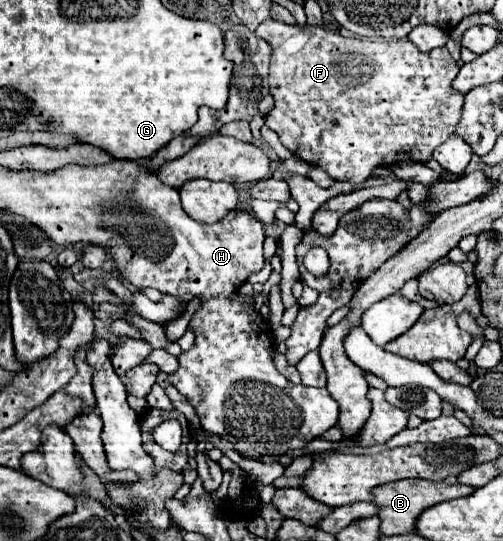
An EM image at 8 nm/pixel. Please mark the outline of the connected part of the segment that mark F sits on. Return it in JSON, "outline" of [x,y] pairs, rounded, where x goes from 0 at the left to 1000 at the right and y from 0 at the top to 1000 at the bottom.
{"outline":[[[527,35],[511,57],[515,68],[523,68],[539,87],[543,87],[543,105],[539,105],[539,135],[535,135],[535,168],[547,183],[547,201],[527,216],[527,231],[535,231],[559,257],[559,264],[583,279],[583,287],[590,287],[594,294],[630,305],[638,312],[646,312],[646,320],[662,331],[662,335],[698,335],[698,338],[722,338],[726,331],[734,331],[734,323],[742,320],[746,309],[773,309],[785,301],[801,301],[801,298],[817,298],[817,301],[849,301],[857,294],[861,275],[873,264],[885,264],[893,250],[905,246],[905,235],[913,227],[913,205],[920,198],[920,176],[897,168],[897,150],[905,146],[905,139],[913,135],[913,120],[905,116],[905,109],[897,105],[897,98],[889,94],[889,87],[873,87],[861,91],[853,98],[837,98],[813,72],[793,72],[793,76],[734,76],[734,72],[690,72],[678,68],[662,57],[646,57],[642,50],[622,50],[622,46],[571,46],[571,43],[555,43],[543,35]]]}

